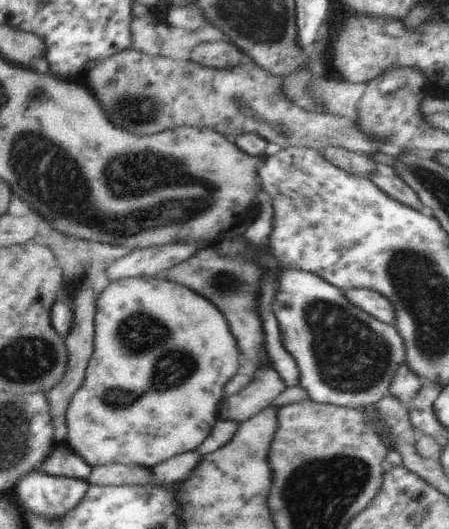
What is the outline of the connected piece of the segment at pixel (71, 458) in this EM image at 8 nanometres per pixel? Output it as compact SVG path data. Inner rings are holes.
M57 444L55 450L51 452L51 458L47 458L47 462L43 462L41 469L58 477L89 478L89 474L91 474L91 466L85 462L85 458L81 458L77 452L73 452L67 444Z

